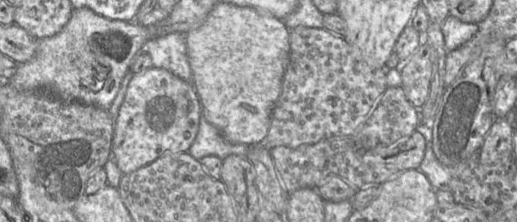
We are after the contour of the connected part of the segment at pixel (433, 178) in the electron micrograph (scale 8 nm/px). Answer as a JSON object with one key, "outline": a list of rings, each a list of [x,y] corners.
{"outline":[[[427,142],[424,158],[419,166],[420,171],[427,177],[431,185],[437,189],[448,190],[448,182],[459,176],[469,166],[469,160],[454,166],[445,166],[436,158],[432,142]]]}

